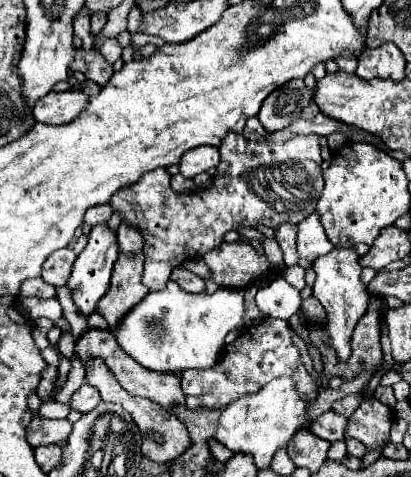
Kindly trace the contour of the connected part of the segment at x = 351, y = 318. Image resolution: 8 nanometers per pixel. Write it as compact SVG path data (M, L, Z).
M335 247L331 253L315 259L313 269L317 273L317 279L313 283L313 297L319 299L319 303L327 311L325 333L329 337L329 345L331 349L335 349L337 359L345 363L351 357L351 335L355 331L355 325L367 313L369 307L367 285L361 281L359 255L353 247Z

